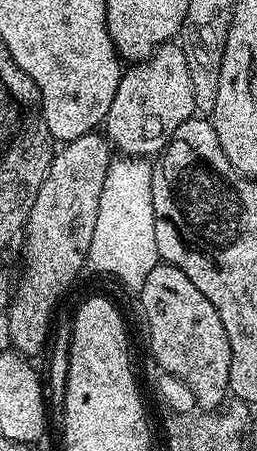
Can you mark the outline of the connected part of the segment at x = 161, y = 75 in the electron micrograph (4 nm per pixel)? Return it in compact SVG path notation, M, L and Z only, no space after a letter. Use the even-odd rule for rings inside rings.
M179 42L164 43L148 59L131 64L118 81L118 93L110 101L110 113L102 131L125 156L156 157L172 140L174 129L193 118L196 111L194 84L190 81L192 64Z

